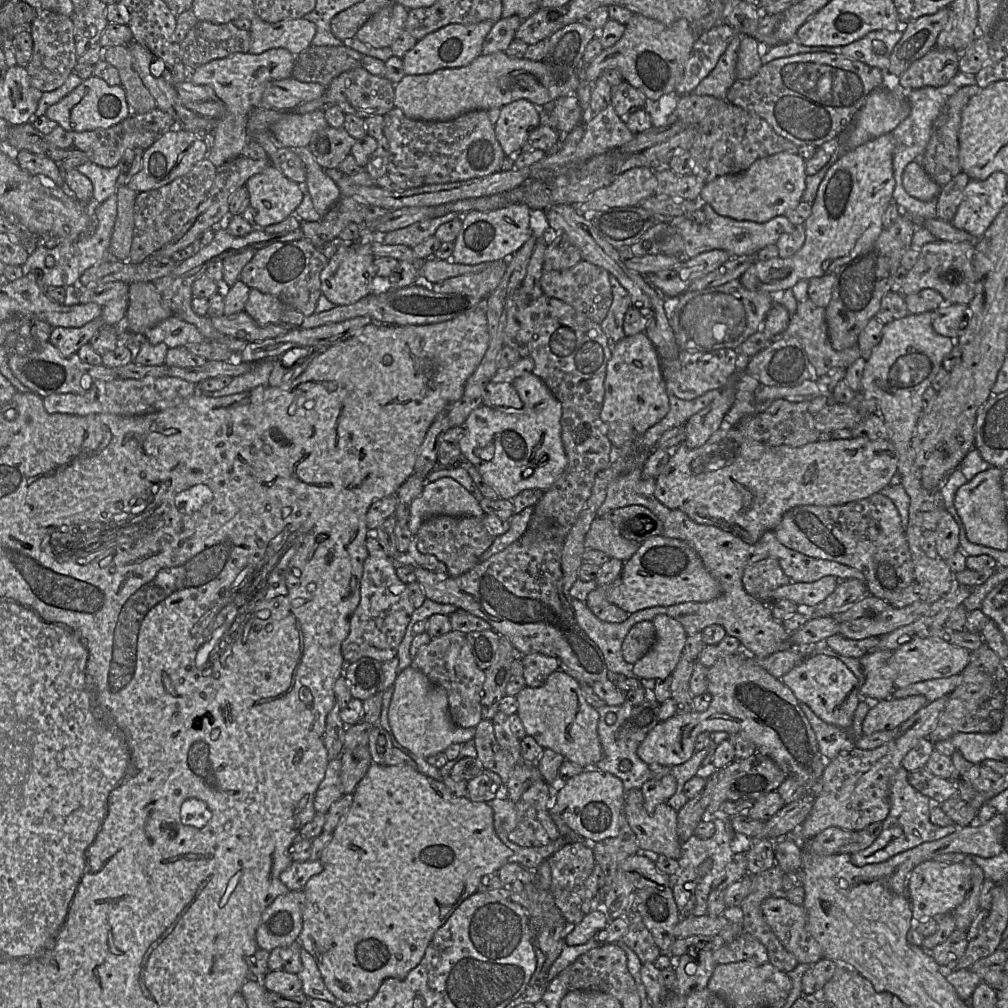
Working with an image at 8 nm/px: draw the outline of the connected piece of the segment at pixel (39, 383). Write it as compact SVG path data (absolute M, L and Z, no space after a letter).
M47 341L38 349L33 349L20 356L11 352L8 359L13 375L29 390L41 398L52 394L85 393L96 380L112 380L119 378L116 371L101 365L82 362L76 353L63 357L59 350Z

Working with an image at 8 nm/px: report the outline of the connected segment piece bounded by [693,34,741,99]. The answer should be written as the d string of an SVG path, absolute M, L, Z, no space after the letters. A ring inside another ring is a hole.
M735 35L725 52L719 58L715 68L698 84L693 93L726 99L726 94L736 78L736 62L741 35Z

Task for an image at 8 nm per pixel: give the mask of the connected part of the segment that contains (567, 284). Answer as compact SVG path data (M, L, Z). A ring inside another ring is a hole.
M582 260L572 268L566 270L543 272L541 287L543 293L547 296L569 304L593 322L601 324L607 316L613 301L609 276L609 272L604 268Z

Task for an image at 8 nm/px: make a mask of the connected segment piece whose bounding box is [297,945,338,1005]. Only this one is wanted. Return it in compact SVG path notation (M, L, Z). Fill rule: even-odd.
M302 945L300 958L302 962L302 969L297 973L297 976L302 982L302 993L306 997L324 1000L333 1005L338 1004L338 1000L326 988L315 960L302 947Z

